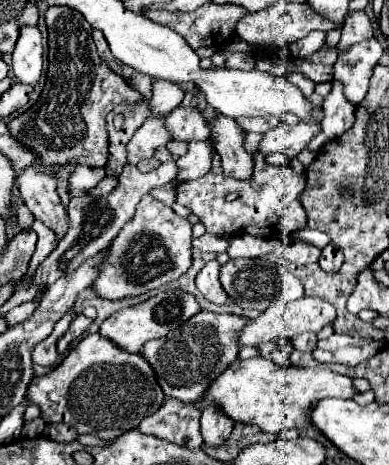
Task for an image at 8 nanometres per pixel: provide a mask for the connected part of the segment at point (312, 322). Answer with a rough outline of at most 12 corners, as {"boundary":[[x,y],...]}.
{"boundary":[[322,297],[274,303],[240,333],[240,345],[318,333],[336,317]]}

